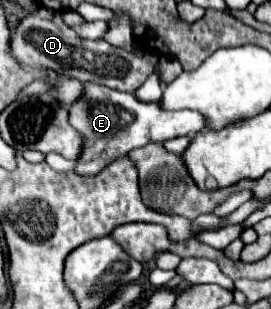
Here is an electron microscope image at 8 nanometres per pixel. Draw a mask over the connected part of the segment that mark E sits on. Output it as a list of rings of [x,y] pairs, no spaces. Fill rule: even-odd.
[[[84,83],[84,93],[70,107],[68,121],[84,137],[84,153],[80,153],[74,167],[78,175],[96,175],[108,163],[136,147],[164,143],[180,135],[194,135],[206,127],[206,119],[196,111],[164,111],[158,103],[142,103],[134,95],[92,83]]]

